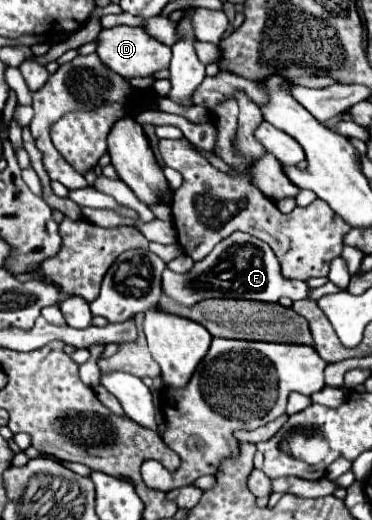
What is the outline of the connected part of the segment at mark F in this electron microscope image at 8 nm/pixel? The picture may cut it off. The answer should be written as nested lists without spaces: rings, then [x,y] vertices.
[[[234,233],[226,239],[222,239],[208,257],[202,261],[196,261],[190,271],[186,273],[174,273],[170,269],[164,269],[162,273],[164,281],[164,293],[180,303],[180,305],[196,305],[204,299],[256,299],[274,303],[280,297],[306,299],[308,285],[304,281],[290,281],[282,277],[282,267],[278,265],[278,259],[274,257],[270,245],[264,241],[250,237],[248,233]]]

